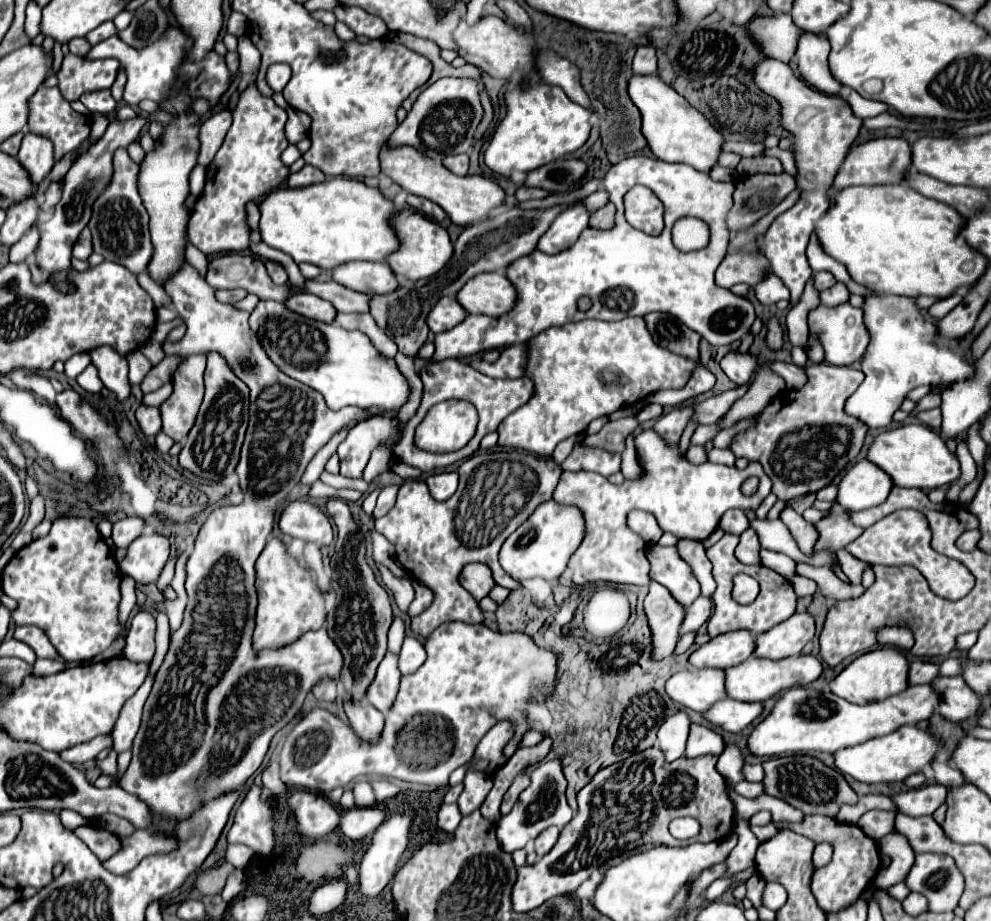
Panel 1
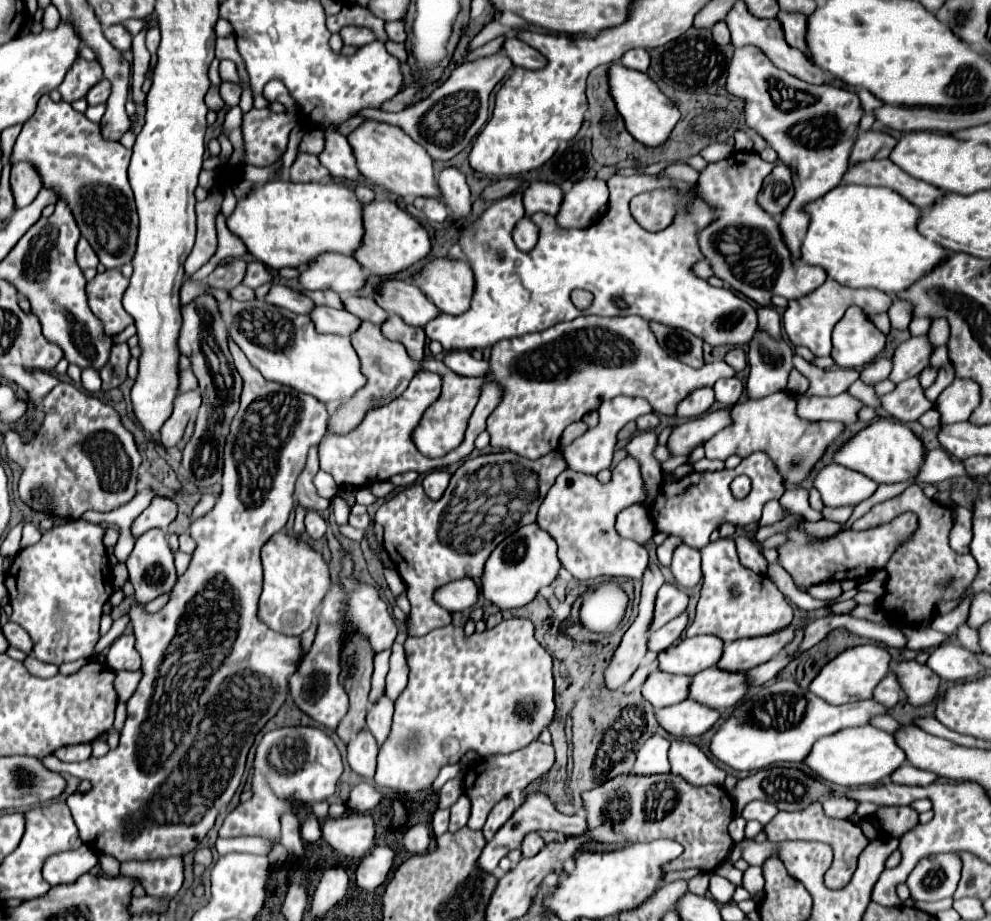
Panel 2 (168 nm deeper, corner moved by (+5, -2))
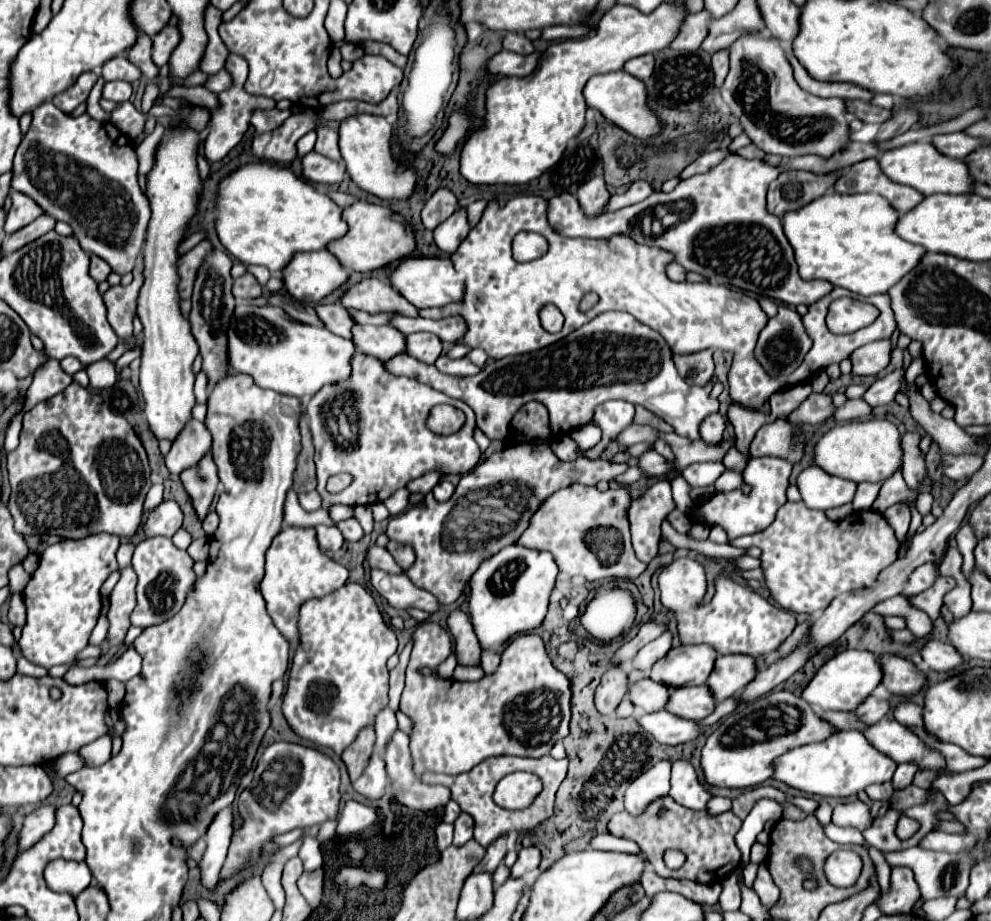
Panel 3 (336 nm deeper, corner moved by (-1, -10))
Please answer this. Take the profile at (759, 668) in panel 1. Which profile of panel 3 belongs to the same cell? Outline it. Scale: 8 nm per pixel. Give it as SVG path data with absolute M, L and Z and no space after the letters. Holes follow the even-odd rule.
M707 685L701 687L679 687L673 689L671 699L667 703L667 711L685 717L685 719L705 719L715 711L713 693L709 693Z

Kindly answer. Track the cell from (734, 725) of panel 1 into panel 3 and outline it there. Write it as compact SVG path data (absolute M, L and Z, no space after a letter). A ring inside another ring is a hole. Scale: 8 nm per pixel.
M665 709L657 713L641 715L639 725L647 733L651 733L655 741L665 743L665 745L681 745L681 743L693 741L705 731L705 727L699 721L681 719L679 715L673 715Z

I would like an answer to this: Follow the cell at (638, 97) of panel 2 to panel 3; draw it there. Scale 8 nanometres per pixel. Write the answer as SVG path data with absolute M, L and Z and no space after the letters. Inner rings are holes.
M613 71L605 75L595 75L585 85L585 99L587 105L593 109L599 109L603 117L617 127L625 129L627 133L639 137L639 139L653 139L653 135L661 133L661 117L649 107L647 103L647 89L643 81L629 75L627 71Z

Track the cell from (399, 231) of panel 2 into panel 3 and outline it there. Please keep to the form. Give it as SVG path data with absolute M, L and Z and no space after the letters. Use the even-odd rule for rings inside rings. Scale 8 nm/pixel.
M355 201L351 207L343 209L343 217L349 223L349 231L339 241L333 241L329 245L329 251L349 269L359 273L371 273L377 269L383 269L391 265L393 261L401 261L405 257L411 257L417 241L413 235L413 229L409 223L405 223L399 213L389 211L381 205L371 205L367 201Z

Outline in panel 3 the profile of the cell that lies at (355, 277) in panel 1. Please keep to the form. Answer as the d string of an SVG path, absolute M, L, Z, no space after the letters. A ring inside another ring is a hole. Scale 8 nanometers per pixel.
M329 251L297 253L283 269L283 281L293 299L319 303L335 289L347 285L349 271Z

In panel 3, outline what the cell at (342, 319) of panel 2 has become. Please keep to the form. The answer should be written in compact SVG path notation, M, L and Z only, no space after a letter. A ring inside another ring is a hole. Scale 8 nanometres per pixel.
M357 325L353 327L351 341L361 353L377 357L383 363L405 351L405 337L391 325Z

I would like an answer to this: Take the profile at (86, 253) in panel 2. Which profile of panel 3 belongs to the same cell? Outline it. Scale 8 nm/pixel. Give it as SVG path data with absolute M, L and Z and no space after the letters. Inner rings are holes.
M91 255L91 267L89 267L89 275L99 283L99 281L105 281L107 275L111 273L111 267L97 255Z

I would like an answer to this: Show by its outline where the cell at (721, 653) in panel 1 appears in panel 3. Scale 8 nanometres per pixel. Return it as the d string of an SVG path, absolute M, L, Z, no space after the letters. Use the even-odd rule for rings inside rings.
M709 645L673 647L669 655L657 661L651 669L651 679L667 687L703 685L713 671L717 651Z

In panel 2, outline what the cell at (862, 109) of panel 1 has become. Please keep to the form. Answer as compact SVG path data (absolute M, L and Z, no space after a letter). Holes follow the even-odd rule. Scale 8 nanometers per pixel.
M861 89L859 91L859 99L861 99L861 103L863 103L863 109L865 111L875 111L875 107L881 107L883 105L883 101L881 99L877 99L877 97L873 97L867 89Z

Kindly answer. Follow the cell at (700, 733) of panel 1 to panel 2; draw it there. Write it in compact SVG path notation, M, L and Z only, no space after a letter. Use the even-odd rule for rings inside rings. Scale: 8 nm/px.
M673 741L669 749L671 773L683 777L687 783L695 787L717 785L723 787L725 771L719 769L697 745L687 741Z

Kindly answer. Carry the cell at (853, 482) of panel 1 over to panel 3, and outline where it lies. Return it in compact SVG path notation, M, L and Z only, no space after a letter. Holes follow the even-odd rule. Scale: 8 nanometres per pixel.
M817 465L805 469L799 475L797 487L801 491L803 503L809 509L823 509L823 511L841 507L845 503L853 503L855 493L857 493L857 483L849 479L833 477L821 471L821 467Z

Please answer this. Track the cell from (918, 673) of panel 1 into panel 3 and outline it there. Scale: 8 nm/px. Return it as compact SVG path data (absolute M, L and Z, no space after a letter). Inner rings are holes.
M867 697L863 703L861 703L861 707L857 707L855 709L855 713L859 715L859 719L861 721L865 721L865 723L877 723L877 721L881 721L883 717L887 717L887 713L889 713L889 701L887 699L877 699L877 697Z

